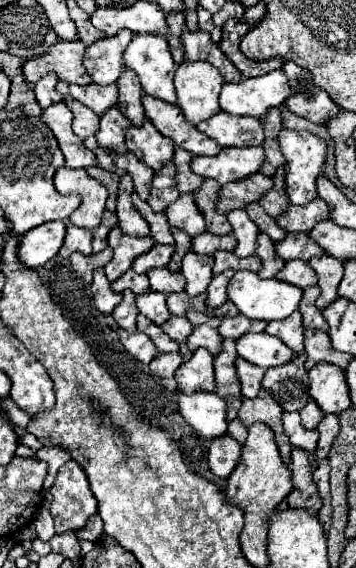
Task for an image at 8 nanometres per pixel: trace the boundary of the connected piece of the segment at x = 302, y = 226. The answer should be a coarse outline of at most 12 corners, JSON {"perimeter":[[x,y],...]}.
{"perimeter":[[323,199],[291,205],[275,219],[283,231],[311,231],[329,219]]}

